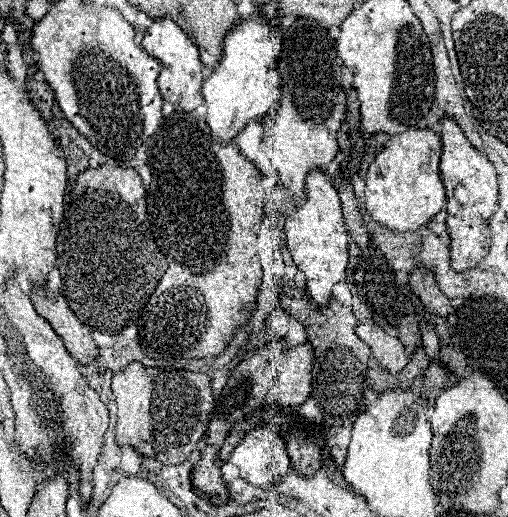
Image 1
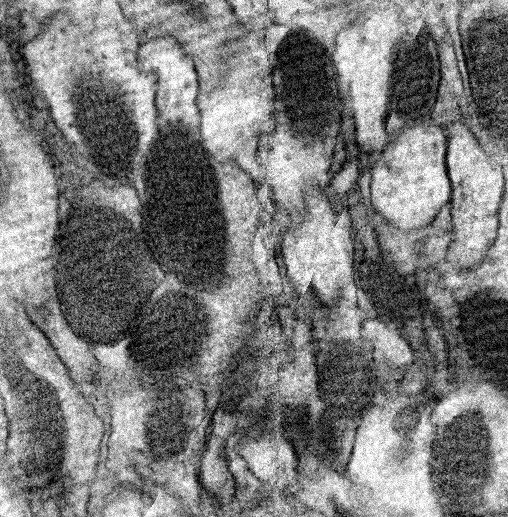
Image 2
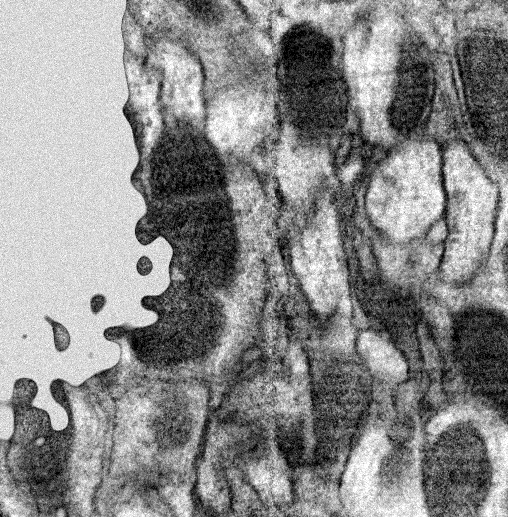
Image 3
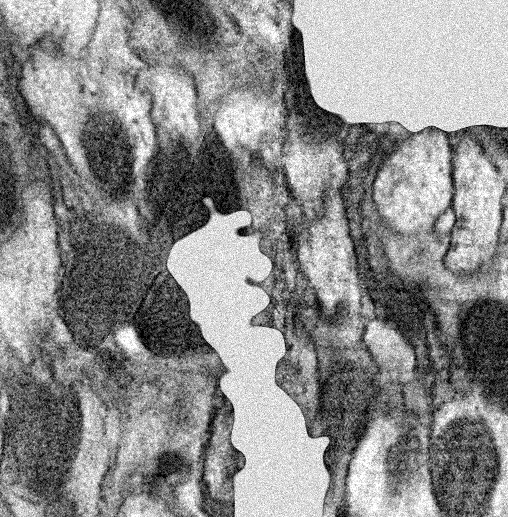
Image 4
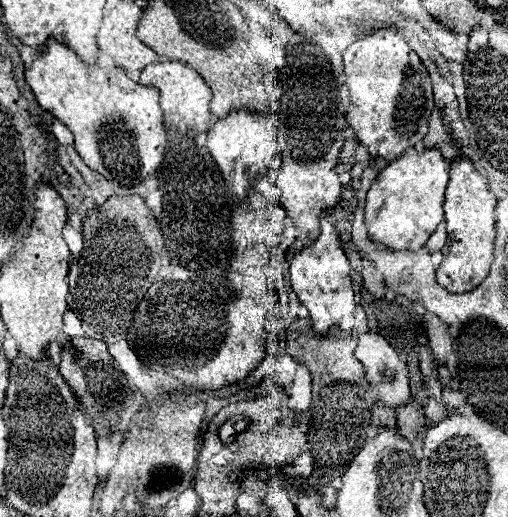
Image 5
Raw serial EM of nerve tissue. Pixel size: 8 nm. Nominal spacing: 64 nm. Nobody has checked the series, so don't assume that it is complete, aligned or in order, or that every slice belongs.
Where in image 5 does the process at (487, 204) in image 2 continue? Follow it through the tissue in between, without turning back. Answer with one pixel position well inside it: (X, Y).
(469, 256)

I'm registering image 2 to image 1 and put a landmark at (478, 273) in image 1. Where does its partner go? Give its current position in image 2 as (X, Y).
(483, 264)

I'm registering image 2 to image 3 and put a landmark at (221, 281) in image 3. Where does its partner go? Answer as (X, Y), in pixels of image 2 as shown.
(216, 290)

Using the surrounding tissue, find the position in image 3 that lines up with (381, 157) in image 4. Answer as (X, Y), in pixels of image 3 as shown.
(374, 169)

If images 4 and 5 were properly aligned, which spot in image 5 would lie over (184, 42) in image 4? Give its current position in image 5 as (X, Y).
(191, 30)

